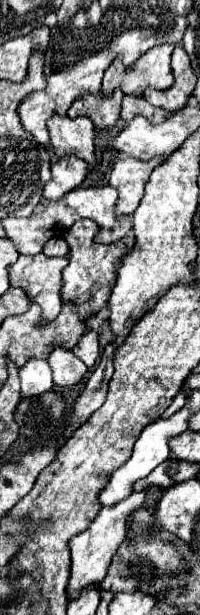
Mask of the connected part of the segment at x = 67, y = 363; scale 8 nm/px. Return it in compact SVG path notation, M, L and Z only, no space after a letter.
M54 348L48 356L48 364L52 368L56 388L78 384L88 370L86 364L80 358L76 358L72 350L64 350L64 348Z

